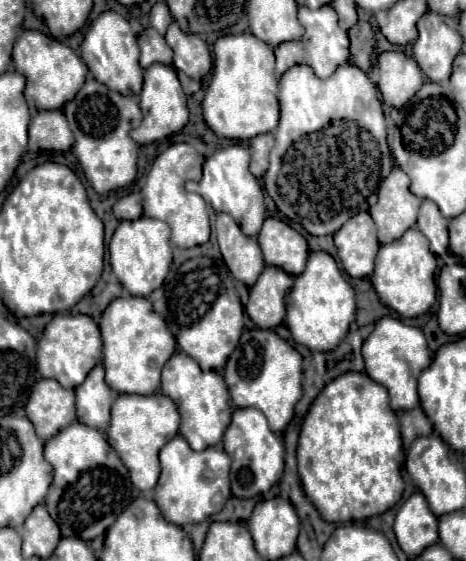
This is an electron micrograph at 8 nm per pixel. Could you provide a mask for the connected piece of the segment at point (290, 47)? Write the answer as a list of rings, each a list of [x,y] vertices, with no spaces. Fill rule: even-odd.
[[[283,42],[283,44],[275,46],[275,56],[277,56],[275,74],[281,76],[287,68],[303,62],[303,44],[301,42]]]

